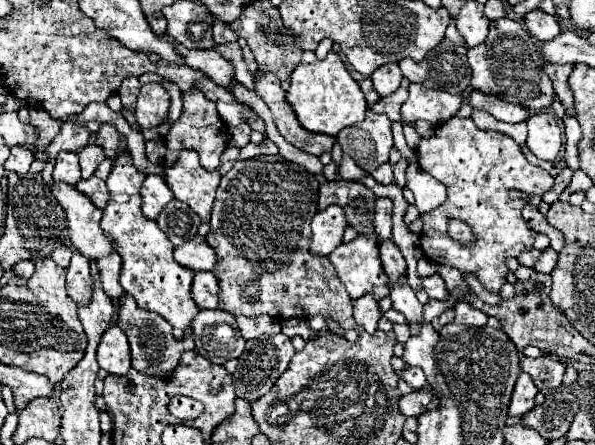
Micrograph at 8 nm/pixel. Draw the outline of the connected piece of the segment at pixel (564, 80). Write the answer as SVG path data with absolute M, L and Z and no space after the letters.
M548 64L544 66L544 72L548 74L548 78L552 80L554 84L554 92L558 94L562 106L566 108L568 114L574 114L574 108L572 108L572 92L568 88L568 76L572 72L572 64Z

